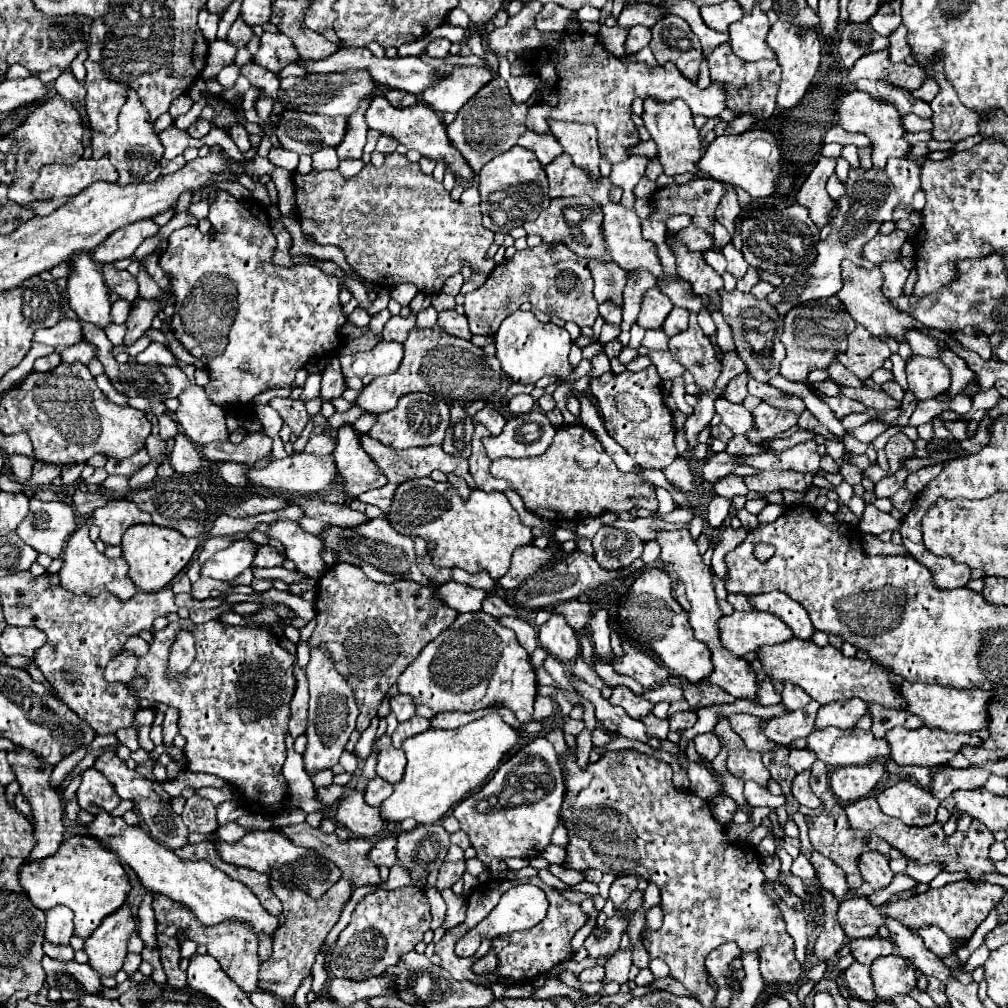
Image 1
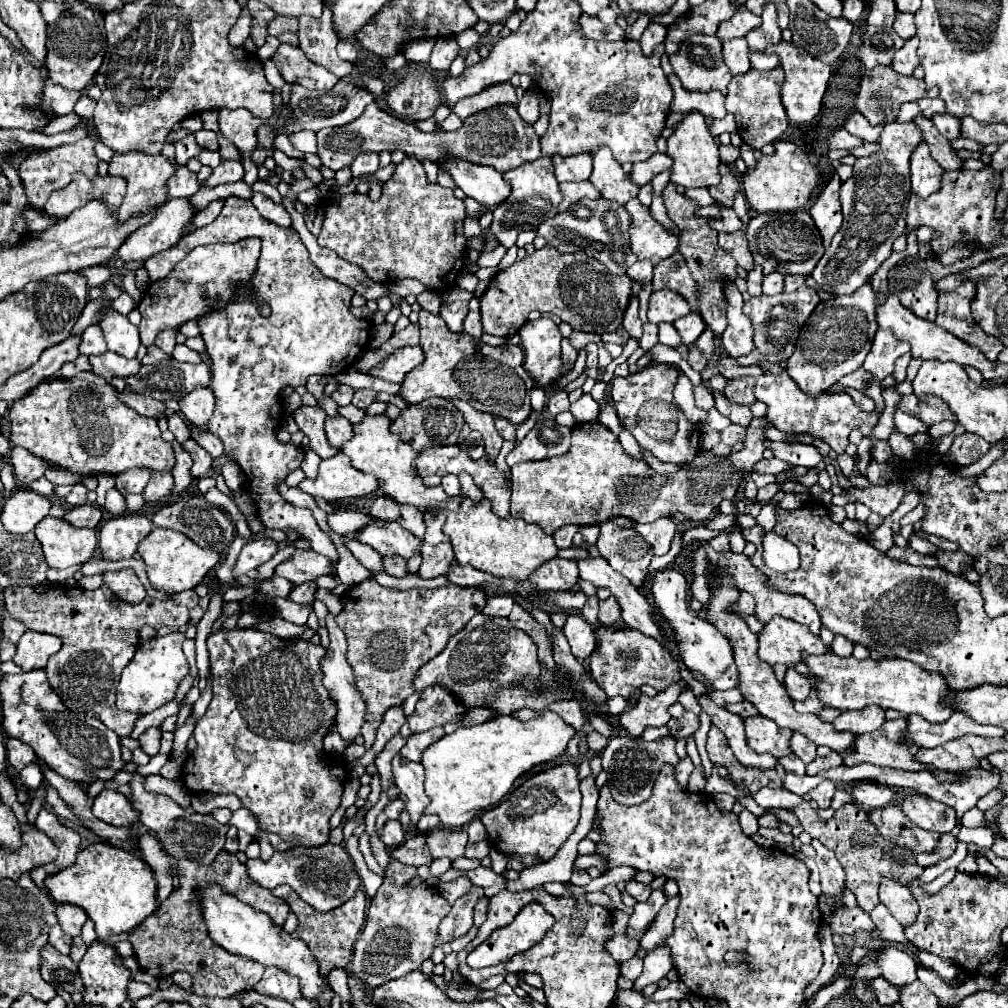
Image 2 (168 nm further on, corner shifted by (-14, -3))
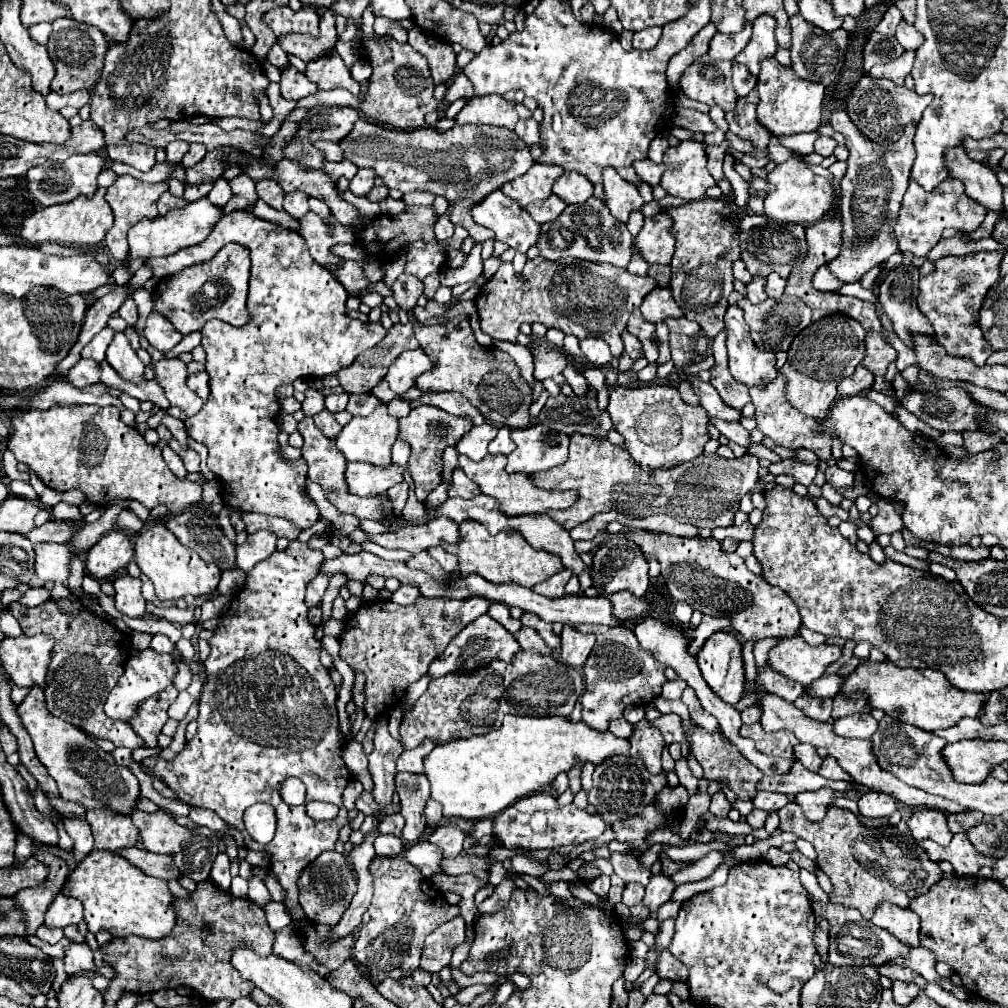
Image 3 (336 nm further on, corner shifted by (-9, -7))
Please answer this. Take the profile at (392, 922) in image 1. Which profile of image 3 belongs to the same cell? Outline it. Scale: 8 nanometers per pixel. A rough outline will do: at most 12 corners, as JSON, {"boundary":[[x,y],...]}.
{"boundary":[[402,856],[374,858],[354,960],[410,976],[424,938],[460,914]]}

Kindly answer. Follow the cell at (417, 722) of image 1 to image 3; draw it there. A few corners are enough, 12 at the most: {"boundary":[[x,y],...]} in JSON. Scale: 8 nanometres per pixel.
{"boundary":[[432,740],[414,750],[404,750],[396,770],[422,774],[424,758],[432,752]]}

